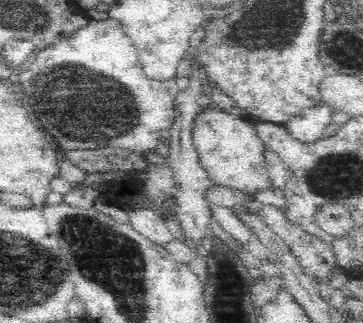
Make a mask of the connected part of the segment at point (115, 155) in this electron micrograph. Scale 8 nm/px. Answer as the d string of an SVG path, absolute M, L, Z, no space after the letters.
M121 147L66 151L62 159L66 159L72 165L90 173L119 171L137 173L147 167L142 154Z

